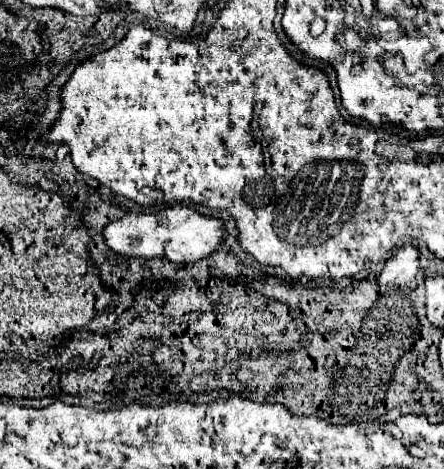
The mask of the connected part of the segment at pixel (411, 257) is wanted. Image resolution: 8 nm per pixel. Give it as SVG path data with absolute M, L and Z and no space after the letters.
M407 242L399 248L385 264L379 274L379 286L409 286L411 290L417 286L417 270L419 270L419 248Z

